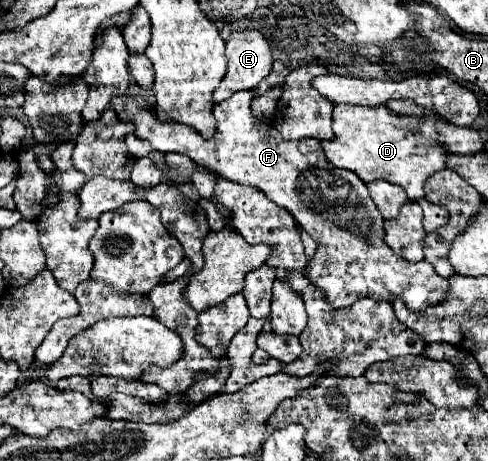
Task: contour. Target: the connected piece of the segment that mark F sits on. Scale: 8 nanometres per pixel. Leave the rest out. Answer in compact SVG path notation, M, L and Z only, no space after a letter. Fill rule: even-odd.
M240 91L240 93L234 93L230 99L222 101L218 107L214 107L218 133L212 139L202 139L192 127L186 127L186 125L158 123L158 117L154 115L154 111L146 109L144 101L138 97L124 95L118 99L112 99L112 105L118 107L118 113L122 115L122 119L130 119L130 123L136 125L134 133L138 133L140 139L150 141L150 145L156 151L188 155L196 165L202 165L214 173L220 173L222 177L230 181L246 183L260 189L272 203L286 209L298 221L298 225L304 231L308 231L312 239L318 243L318 251L314 259L308 261L306 271L310 275L310 281L326 293L326 299L336 309L348 307L362 297L370 297L374 301L386 301L386 303L392 303L394 297L400 297L410 311L424 311L426 307L444 303L448 299L448 281L440 277L428 261L410 263L406 259L398 259L398 255L394 255L390 247L386 247L384 231L382 231L384 219L380 211L374 207L364 181L360 181L358 175L354 175L352 171L334 167L326 159L318 141L314 139L284 141L282 135L274 127L266 123L258 123L258 119L250 115L250 99L252 99L250 91Z

